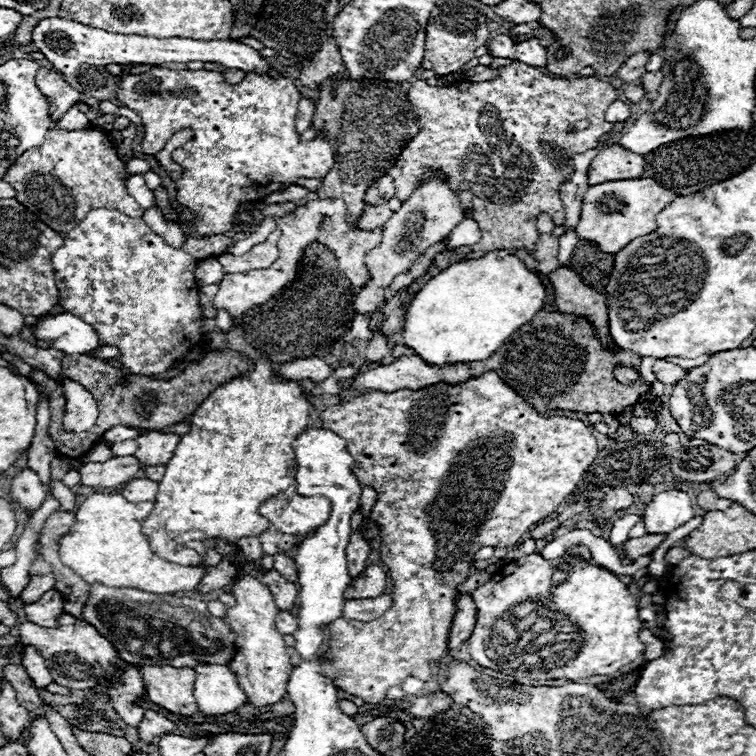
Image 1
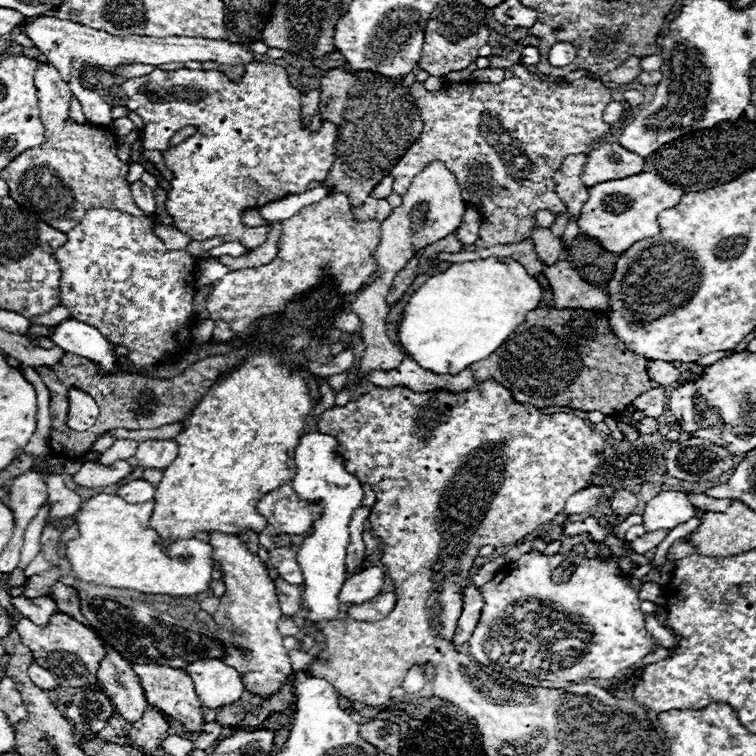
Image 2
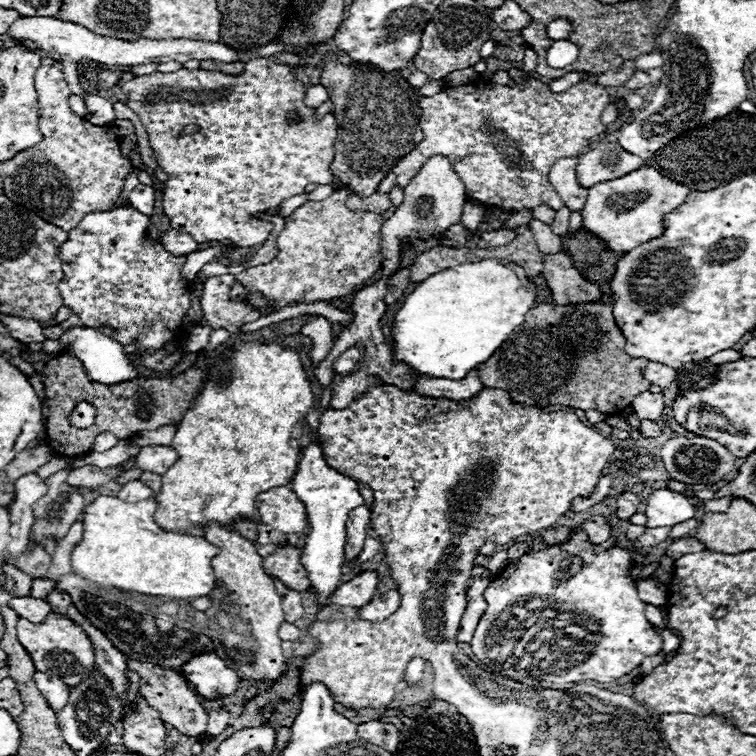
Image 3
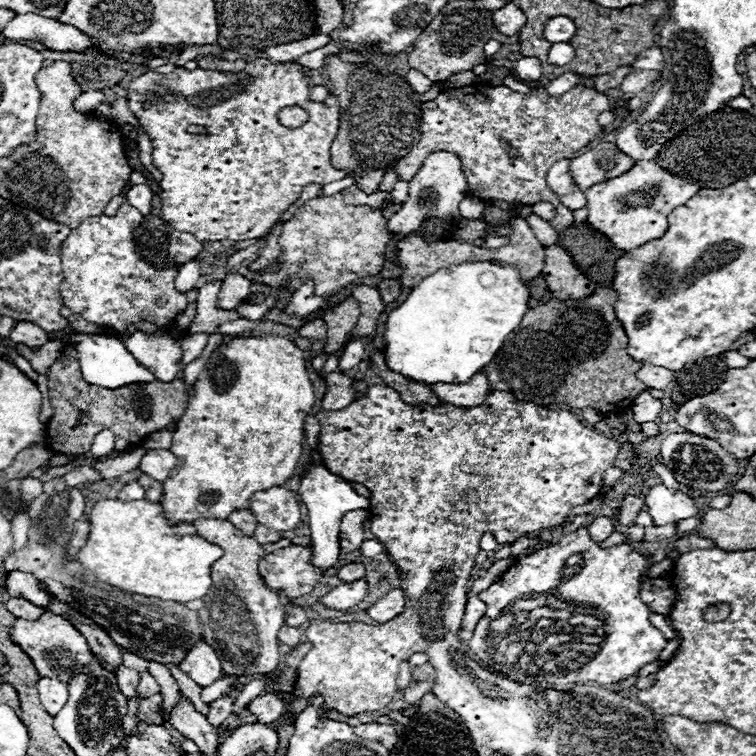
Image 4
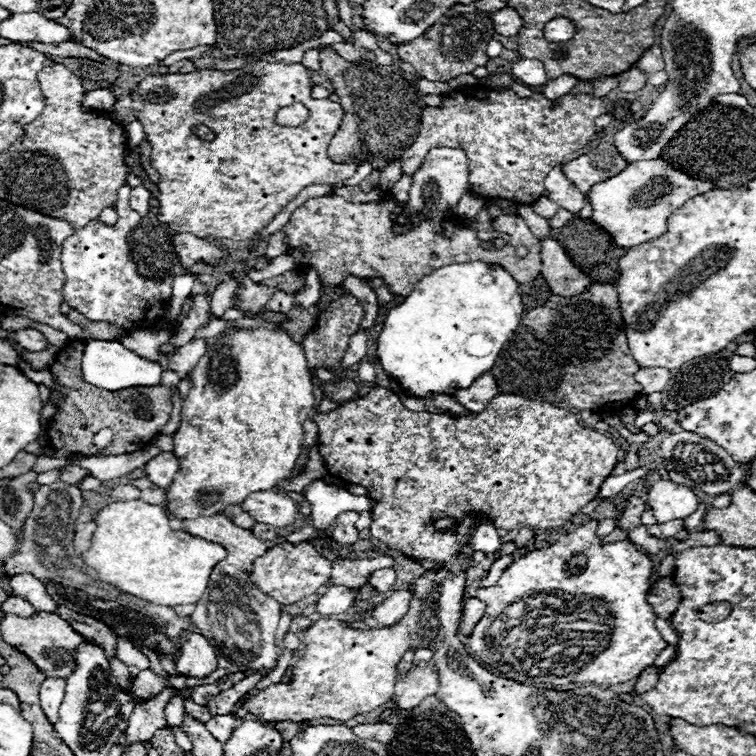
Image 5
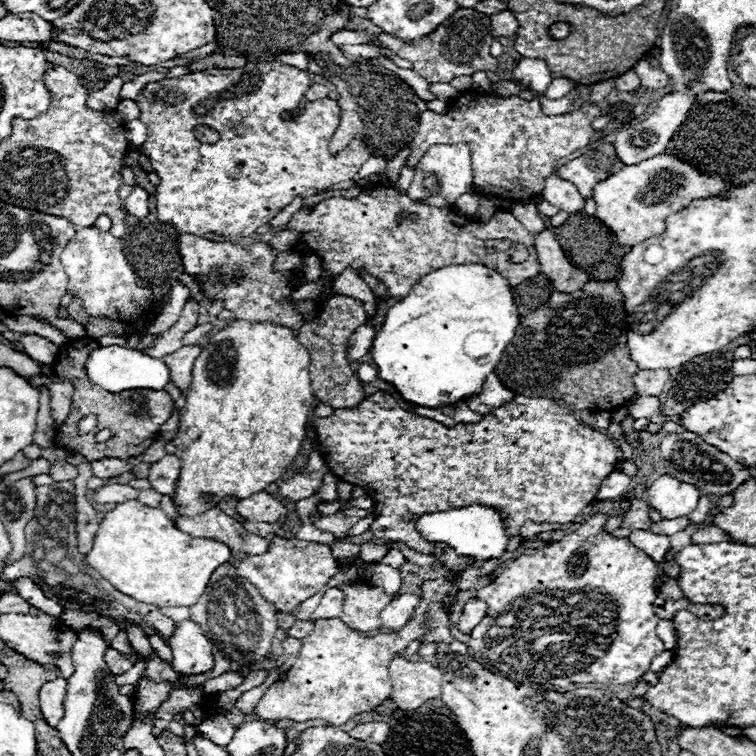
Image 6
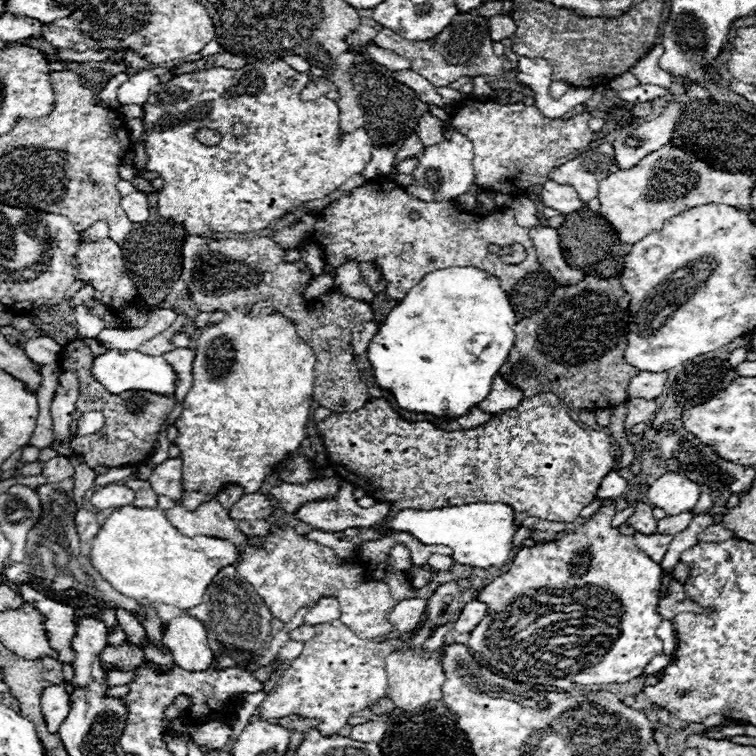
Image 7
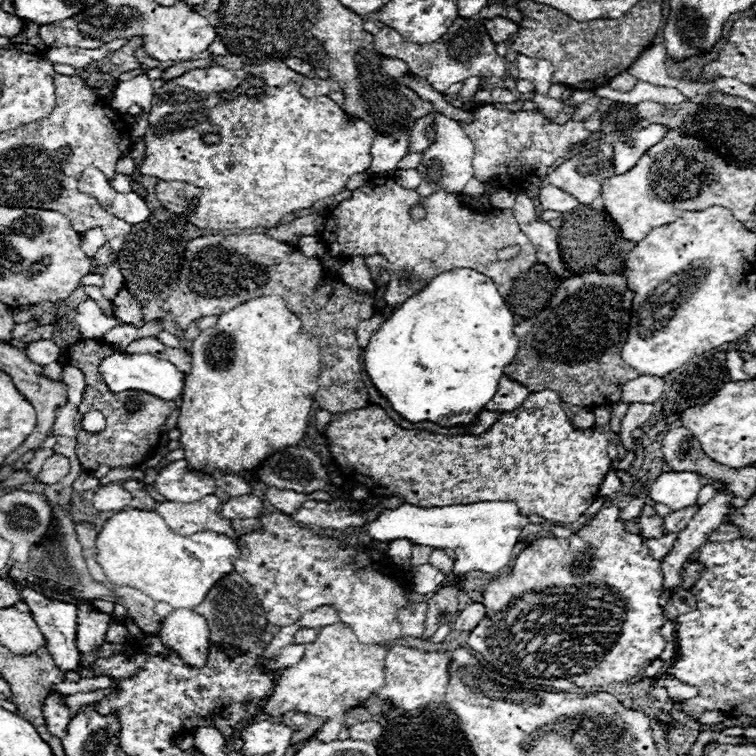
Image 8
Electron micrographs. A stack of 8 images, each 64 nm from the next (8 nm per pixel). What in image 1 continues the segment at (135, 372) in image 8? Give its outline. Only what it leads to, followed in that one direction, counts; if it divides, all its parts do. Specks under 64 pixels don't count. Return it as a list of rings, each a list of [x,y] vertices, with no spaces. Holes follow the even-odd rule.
[[[70,312],[38,316],[32,332],[38,340],[64,354],[86,354],[100,346],[92,326]]]

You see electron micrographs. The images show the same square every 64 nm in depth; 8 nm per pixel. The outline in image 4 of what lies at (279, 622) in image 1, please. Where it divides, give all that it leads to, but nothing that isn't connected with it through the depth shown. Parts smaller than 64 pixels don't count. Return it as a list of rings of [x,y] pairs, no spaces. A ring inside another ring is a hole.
[[[282,626],[280,628],[280,632],[278,632],[278,638],[280,638],[280,642],[284,642],[284,644],[288,644],[288,646],[298,646],[300,644],[300,640],[302,640],[302,632],[298,630],[298,628],[290,628],[290,626]]]

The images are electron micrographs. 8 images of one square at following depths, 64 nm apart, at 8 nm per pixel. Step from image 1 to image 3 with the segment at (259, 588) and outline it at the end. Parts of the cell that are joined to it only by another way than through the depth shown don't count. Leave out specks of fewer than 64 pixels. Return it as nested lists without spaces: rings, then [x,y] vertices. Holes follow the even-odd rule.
[[[216,522],[204,528],[204,538],[220,548],[220,558],[212,560],[214,576],[222,580],[218,590],[208,594],[212,598],[212,608],[206,610],[210,638],[222,644],[228,644],[228,668],[236,670],[242,680],[256,680],[274,684],[286,672],[286,656],[282,654],[278,628],[284,622],[282,598],[276,592],[276,586],[262,568],[262,556],[256,552],[256,546],[242,538],[236,530],[220,528]]]

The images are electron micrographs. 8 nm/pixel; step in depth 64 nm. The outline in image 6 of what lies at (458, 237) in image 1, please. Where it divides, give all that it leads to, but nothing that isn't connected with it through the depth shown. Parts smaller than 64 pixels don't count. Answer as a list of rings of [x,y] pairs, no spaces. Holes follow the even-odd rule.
[[[468,192],[468,194],[460,196],[454,206],[456,206],[456,212],[460,212],[464,216],[474,216],[478,212],[478,206],[480,206],[478,194],[476,192]]]

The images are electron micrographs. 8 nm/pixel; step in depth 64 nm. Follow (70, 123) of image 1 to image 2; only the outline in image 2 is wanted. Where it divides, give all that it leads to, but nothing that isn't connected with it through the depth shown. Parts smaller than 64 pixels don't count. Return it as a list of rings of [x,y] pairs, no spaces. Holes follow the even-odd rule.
[[[72,98],[72,102],[70,102],[70,112],[68,112],[68,116],[70,116],[70,120],[76,122],[76,124],[84,124],[84,122],[86,122],[84,112],[82,112],[82,106],[80,106],[80,102],[78,102],[76,98]]]

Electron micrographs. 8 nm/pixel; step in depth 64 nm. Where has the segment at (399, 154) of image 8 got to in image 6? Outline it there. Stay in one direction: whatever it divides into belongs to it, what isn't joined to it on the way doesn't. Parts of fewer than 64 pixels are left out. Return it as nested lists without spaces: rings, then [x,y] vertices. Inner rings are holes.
[[[370,156],[370,158],[368,158],[368,162],[364,162],[364,166],[358,170],[358,174],[356,174],[354,182],[362,180],[362,178],[368,178],[368,176],[372,176],[372,174],[382,174],[382,172],[384,172],[384,168],[386,168],[386,160],[384,160],[384,158]]]

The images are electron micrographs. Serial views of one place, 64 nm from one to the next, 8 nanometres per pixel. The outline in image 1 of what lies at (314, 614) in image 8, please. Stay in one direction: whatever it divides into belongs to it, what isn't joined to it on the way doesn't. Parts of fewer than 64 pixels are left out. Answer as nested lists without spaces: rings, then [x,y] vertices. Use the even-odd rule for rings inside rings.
[[[368,566],[364,574],[352,580],[352,586],[346,590],[346,600],[352,598],[376,598],[384,594],[386,588],[386,572],[380,566]]]

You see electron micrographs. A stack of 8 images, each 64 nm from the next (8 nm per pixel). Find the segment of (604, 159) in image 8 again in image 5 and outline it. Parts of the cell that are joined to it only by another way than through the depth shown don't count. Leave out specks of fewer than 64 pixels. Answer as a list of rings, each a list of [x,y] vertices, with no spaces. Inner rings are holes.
[[[602,142],[588,154],[566,162],[564,174],[570,178],[570,182],[576,184],[576,188],[582,194],[588,194],[588,190],[594,184],[620,174],[626,166],[628,166],[628,162],[620,156],[616,146]]]

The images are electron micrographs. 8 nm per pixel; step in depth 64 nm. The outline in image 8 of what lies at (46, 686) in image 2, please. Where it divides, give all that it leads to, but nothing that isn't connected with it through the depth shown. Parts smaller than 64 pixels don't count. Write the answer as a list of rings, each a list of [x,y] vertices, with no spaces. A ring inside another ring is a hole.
[[[52,690],[44,700],[42,712],[44,712],[44,718],[46,718],[48,732],[56,738],[62,738],[66,734],[66,726],[68,726],[68,720],[70,720],[70,710],[62,702],[62,694]]]

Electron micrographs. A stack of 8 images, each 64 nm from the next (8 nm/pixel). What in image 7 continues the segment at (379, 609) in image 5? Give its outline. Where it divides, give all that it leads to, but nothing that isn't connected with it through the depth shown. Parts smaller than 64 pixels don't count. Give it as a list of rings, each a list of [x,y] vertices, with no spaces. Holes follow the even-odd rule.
[[[404,598],[388,612],[388,622],[392,622],[398,632],[410,632],[420,624],[420,616],[424,608],[426,608],[426,600]]]

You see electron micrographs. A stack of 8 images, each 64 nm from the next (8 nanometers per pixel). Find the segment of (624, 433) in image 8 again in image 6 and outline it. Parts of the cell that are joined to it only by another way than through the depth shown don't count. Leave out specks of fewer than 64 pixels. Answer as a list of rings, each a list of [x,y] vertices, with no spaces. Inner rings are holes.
[[[634,396],[628,400],[628,412],[634,420],[638,418],[652,418],[660,410],[660,398],[642,398]]]

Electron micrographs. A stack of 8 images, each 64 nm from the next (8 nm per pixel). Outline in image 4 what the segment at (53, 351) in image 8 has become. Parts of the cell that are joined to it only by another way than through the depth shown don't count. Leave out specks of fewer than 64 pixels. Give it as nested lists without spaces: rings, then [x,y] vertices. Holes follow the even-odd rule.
[[[22,320],[22,322],[18,322],[18,324],[14,326],[14,330],[10,332],[10,340],[16,342],[16,344],[26,344],[26,346],[30,346],[30,348],[34,348],[34,346],[40,348],[42,344],[48,342],[48,334],[46,334],[40,326],[36,326],[34,322]]]

